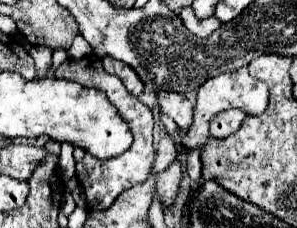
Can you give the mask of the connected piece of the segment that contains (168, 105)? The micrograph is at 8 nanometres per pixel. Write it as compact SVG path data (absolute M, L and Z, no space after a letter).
M160 91L158 99L160 99L162 113L172 117L176 121L176 125L182 129L182 133L186 133L190 129L190 123L194 121L194 107L192 107L192 103L184 95L166 93L166 91Z

